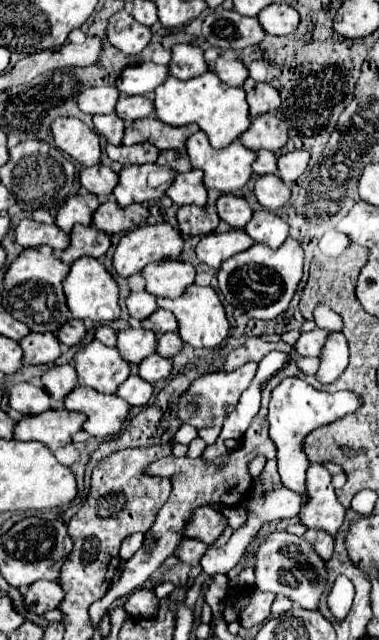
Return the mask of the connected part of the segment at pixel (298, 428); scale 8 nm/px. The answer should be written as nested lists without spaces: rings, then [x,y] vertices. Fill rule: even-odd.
[[[291,376],[283,378],[281,384],[271,392],[269,402],[269,436],[277,446],[277,462],[279,462],[279,476],[285,488],[297,492],[307,504],[307,492],[305,492],[305,474],[309,468],[309,458],[305,454],[305,438],[321,426],[327,426],[335,420],[341,420],[349,414],[355,414],[363,406],[363,400],[359,394],[351,390],[341,390],[335,394],[315,390],[305,380]]]

